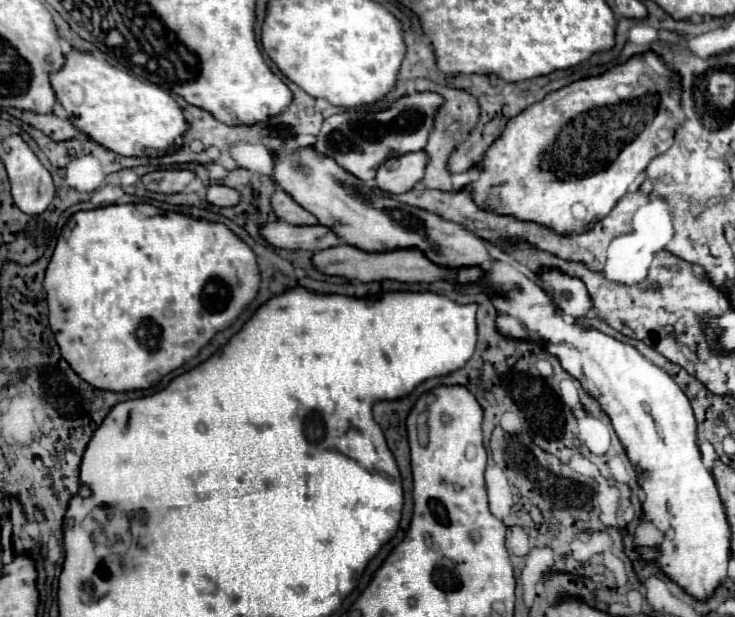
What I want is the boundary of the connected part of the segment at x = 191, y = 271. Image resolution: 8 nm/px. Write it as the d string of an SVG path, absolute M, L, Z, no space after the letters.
M150 204L109 205L75 213L45 273L49 325L61 355L89 385L117 393L149 389L197 357L219 331L237 321L257 289L255 253L225 225L165 213Z

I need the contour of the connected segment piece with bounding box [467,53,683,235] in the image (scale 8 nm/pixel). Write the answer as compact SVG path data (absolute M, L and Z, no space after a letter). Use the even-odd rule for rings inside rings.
M649 53L635 55L625 65L617 65L601 77L581 79L553 91L543 101L529 105L507 121L503 133L477 163L479 179L467 191L477 207L497 215L533 221L557 235L585 233L613 209L647 165L673 145L675 129L683 123L679 97L677 77L673 75L671 81L671 75L667 75L661 63L649 63ZM617 87L625 87L625 97L619 95Z

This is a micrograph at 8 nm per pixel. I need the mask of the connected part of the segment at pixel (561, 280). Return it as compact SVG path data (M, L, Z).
M543 269L539 279L555 291L555 305L559 305L559 309L563 309L565 315L571 315L573 319L583 317L585 313L591 311L591 299L589 293L583 285L583 281L575 279L575 277L567 277L559 271L547 271Z

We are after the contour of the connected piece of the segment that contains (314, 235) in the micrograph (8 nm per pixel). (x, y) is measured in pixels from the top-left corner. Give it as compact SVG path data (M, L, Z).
M283 221L265 223L259 227L259 235L273 247L279 249L307 249L307 251L321 251L327 247L335 247L341 239L331 233L331 229L323 225L315 227L295 227Z

